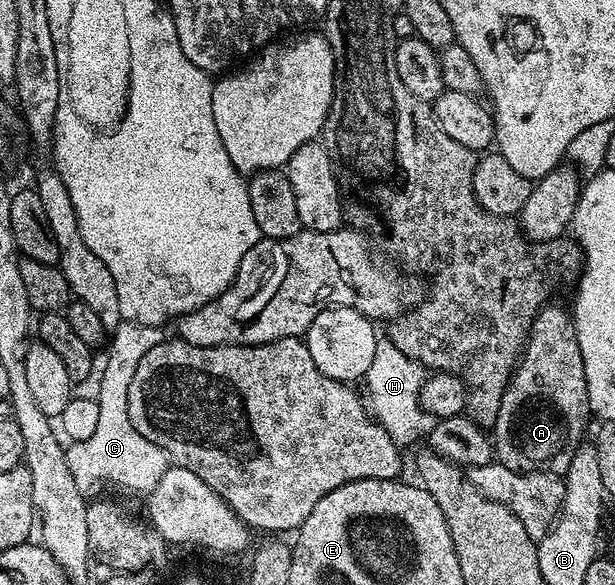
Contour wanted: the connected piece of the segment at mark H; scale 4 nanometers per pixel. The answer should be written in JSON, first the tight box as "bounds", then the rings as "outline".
{"bounds":[364,339,436,447],"outline":[[[389,339],[379,340],[376,347],[376,356],[372,359],[372,367],[368,367],[364,384],[370,392],[368,405],[373,416],[390,435],[399,447],[407,447],[418,436],[429,434],[436,421],[422,407],[422,384],[428,376],[427,370],[414,361],[400,347],[396,347]]]}

